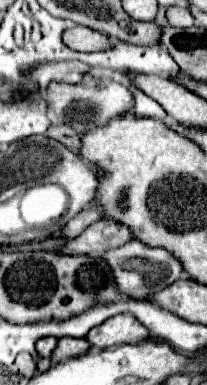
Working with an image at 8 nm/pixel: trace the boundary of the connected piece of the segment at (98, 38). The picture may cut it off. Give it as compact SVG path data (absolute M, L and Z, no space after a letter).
M73 26L73 28L65 30L63 42L69 48L81 50L81 52L101 52L103 48L111 48L111 44L113 44L101 32L95 32L91 28L83 28L83 26Z

